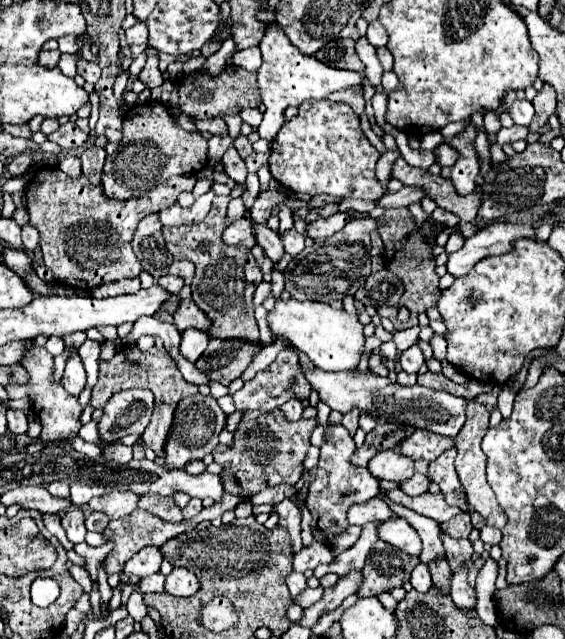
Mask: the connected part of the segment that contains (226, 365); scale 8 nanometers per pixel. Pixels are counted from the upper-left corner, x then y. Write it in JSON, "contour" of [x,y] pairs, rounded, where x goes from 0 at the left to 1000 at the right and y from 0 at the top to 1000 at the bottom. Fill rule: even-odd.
{"contour":[[[372,529],[372,538],[358,560],[347,567],[347,576],[361,582],[372,595],[404,604],[411,595],[428,588],[428,582],[439,576],[439,570],[460,548],[460,535]]]}

